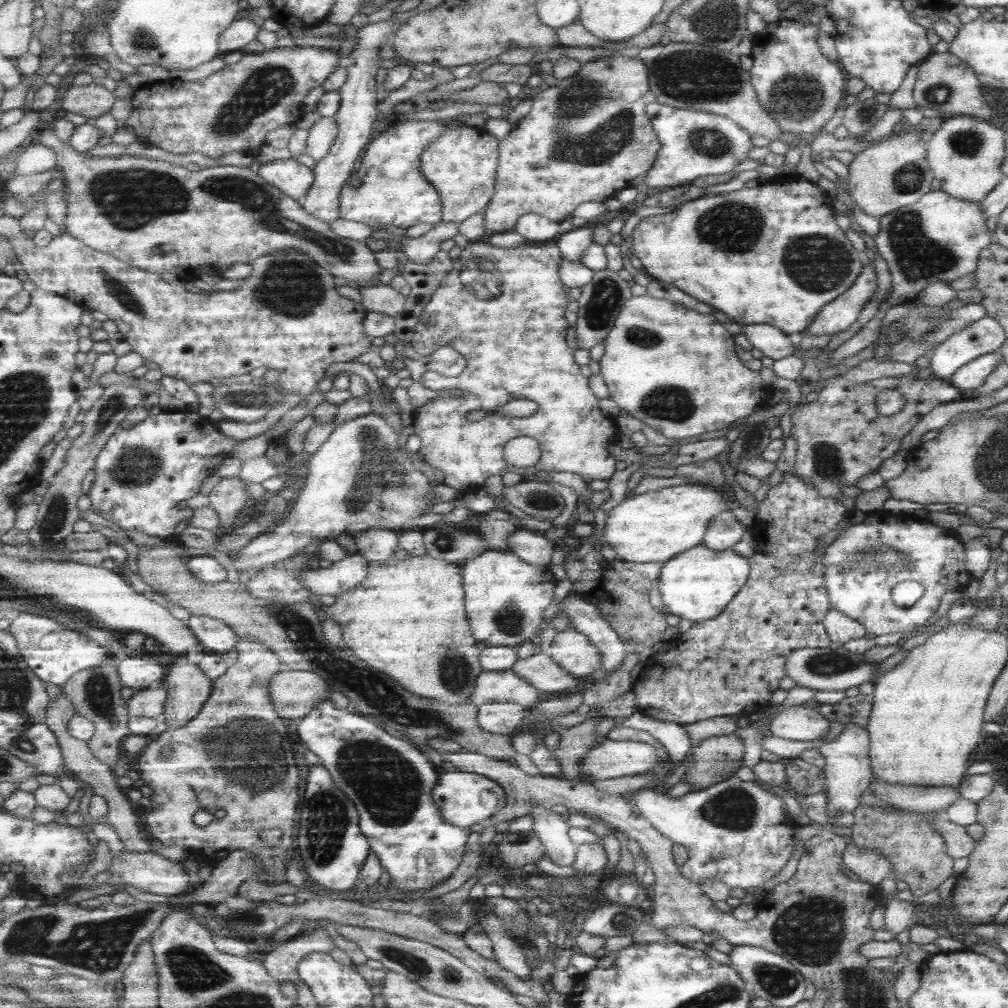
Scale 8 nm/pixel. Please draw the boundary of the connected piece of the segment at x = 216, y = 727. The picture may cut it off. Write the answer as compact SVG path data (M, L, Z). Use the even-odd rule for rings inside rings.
M254 639L239 641L237 661L224 676L215 680L214 694L204 705L203 711L190 724L171 728L158 738L153 737L148 748L141 753L136 768L154 791L154 796L150 798L153 806L150 813L146 813L146 822L156 844L187 847L214 865L224 860L224 856L216 856L216 852L229 855L234 851L245 850L260 856L261 866L277 873L277 882L285 882L288 866L291 863L294 865L298 860L297 856L290 856L290 850L299 847L299 843L292 840L298 840L296 826L302 800L300 770L294 758L292 742L288 740L288 724L280 716L271 695L270 684L282 670L282 661L272 648L266 648L266 644L260 643ZM168 747L174 750L171 757L162 754L162 750ZM200 810L214 814L213 821L207 826L199 826L194 820L194 814L198 814ZM275 828L284 830L285 837L278 846L270 846L262 840L262 833Z

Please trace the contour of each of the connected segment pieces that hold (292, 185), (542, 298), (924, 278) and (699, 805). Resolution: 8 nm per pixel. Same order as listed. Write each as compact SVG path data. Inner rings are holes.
M297 159L275 160L253 166L269 184L275 185L281 192L300 200L312 191L316 181L316 172Z
M488 242L470 243L463 256L455 261L455 269L444 278L443 285L426 307L423 321L416 329L414 346L419 353L434 354L442 346L453 346L467 356L471 363L460 377L446 377L436 371L425 372L422 384L442 394L415 412L415 434L420 436L422 442L418 452L423 455L422 458L428 465L443 472L445 484L464 494L482 488L490 476L500 476L508 471L520 472L503 459L503 446L517 436L534 438L541 444L541 457L531 470L536 474L551 471L574 472L586 483L590 483L592 480L610 479L620 467L608 448L612 444L618 444L621 433L615 421L600 411L599 398L592 393L588 386L588 377L580 372L580 365L576 364L573 355L574 350L566 341L566 330L570 326L565 312L570 300L559 279L559 264L562 259L560 249L553 242L527 242L516 249L502 249ZM472 254L476 258L486 258L488 262L492 262L494 269L483 270L478 266L476 270L480 275L475 281L464 285L460 280L460 272L466 269L466 262L472 259ZM451 390L463 390L465 393L453 397L448 394ZM520 398L534 400L538 404L536 413L526 417L510 417L496 413L497 408L508 404L510 400ZM472 410L479 411L478 421L468 421L468 412Z
M942 189L927 192L915 203L897 208L880 218L880 232L874 238L880 256L886 260L891 272L892 292L887 298L892 304L904 304L917 295L928 284L941 280L956 280L975 272L979 254L993 242L992 233L986 225L981 206L976 202L956 200Z
M730 776L710 788L690 791L681 798L672 799L668 794L654 790L640 790L630 793L628 802L634 802L638 813L652 826L669 838L673 844L679 844L688 851L688 860L679 866L680 874L692 884L699 885L705 880L720 880L728 888L742 890L756 889L768 882L786 866L794 850L794 832L797 826L784 810L783 800L771 792L762 790L755 781L742 781L737 776Z

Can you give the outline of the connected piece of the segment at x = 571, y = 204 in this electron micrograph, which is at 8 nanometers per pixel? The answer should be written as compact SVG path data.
M618 52L612 54L612 56L600 58L594 63L582 65L576 75L558 80L556 86L540 92L540 97L536 96L532 100L532 110L528 112L528 115L514 125L508 136L499 140L499 171L496 172L495 195L483 210L485 234L493 235L498 232L515 230L516 223L529 212L543 216L553 223L560 223L568 215L571 215L574 209L582 202L604 203L609 197L614 197L618 192L628 190L631 182L638 176L646 176L652 169L661 147L661 142L654 132L651 119L645 112L644 96L648 91L650 91L650 77L648 77L648 68L644 65L644 61L636 59L632 53Z

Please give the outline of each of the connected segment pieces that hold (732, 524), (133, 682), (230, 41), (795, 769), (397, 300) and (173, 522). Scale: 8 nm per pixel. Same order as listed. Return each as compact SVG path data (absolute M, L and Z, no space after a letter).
M724 510L710 520L701 545L714 551L731 549L742 539L745 530L730 510Z
M128 658L120 663L119 673L125 686L133 688L135 692L162 685L167 676L168 668L162 664L154 664L142 658Z
M241 17L223 34L220 40L222 55L235 51L244 51L248 45L259 40L263 28L251 18Z
M799 756L779 761L785 766L786 782L796 793L806 796L824 791L826 776L821 768L804 762Z
M375 282L360 289L364 299L363 303L368 312L378 312L392 317L404 313L408 299L407 296L396 290L391 283L388 285Z
M190 410L162 412L152 415L137 427L121 428L97 458L95 480L88 493L93 502L92 509L123 530L144 532L166 540L175 534L180 522L186 520L192 523L195 510L190 507L190 500L200 494L202 484L215 473L224 458L233 457L232 452L238 442L223 434L215 420Z

